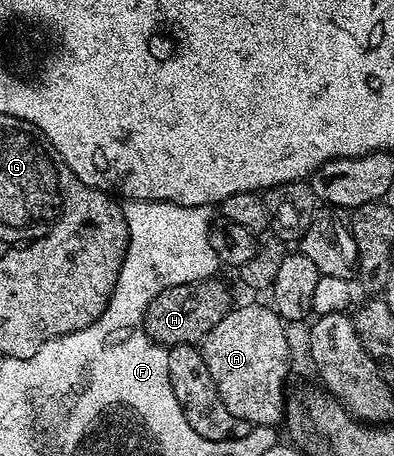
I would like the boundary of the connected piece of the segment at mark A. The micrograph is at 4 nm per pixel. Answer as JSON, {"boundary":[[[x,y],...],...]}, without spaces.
{"boundary":[[[264,305],[233,307],[207,333],[199,350],[226,411],[248,422],[249,426],[276,427],[286,417],[284,384],[288,381],[288,333],[284,330],[284,318]]]}

